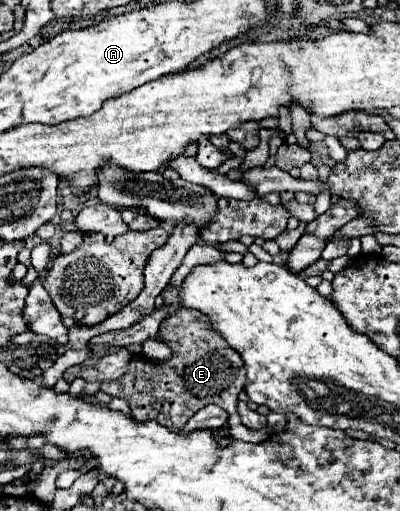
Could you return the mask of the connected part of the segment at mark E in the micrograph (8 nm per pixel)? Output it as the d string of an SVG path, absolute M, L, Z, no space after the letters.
M182 308L160 326L164 344L170 346L172 358L168 362L154 362L144 356L134 356L128 372L118 380L106 380L102 392L122 398L130 404L130 416L136 422L156 420L160 426L166 426L172 432L180 428L206 404L218 404L228 412L230 434L242 442L262 442L268 440L268 430L248 430L242 426L236 412L238 394L246 382L246 368L236 350L232 350L224 338L210 330L208 318L198 310Z

